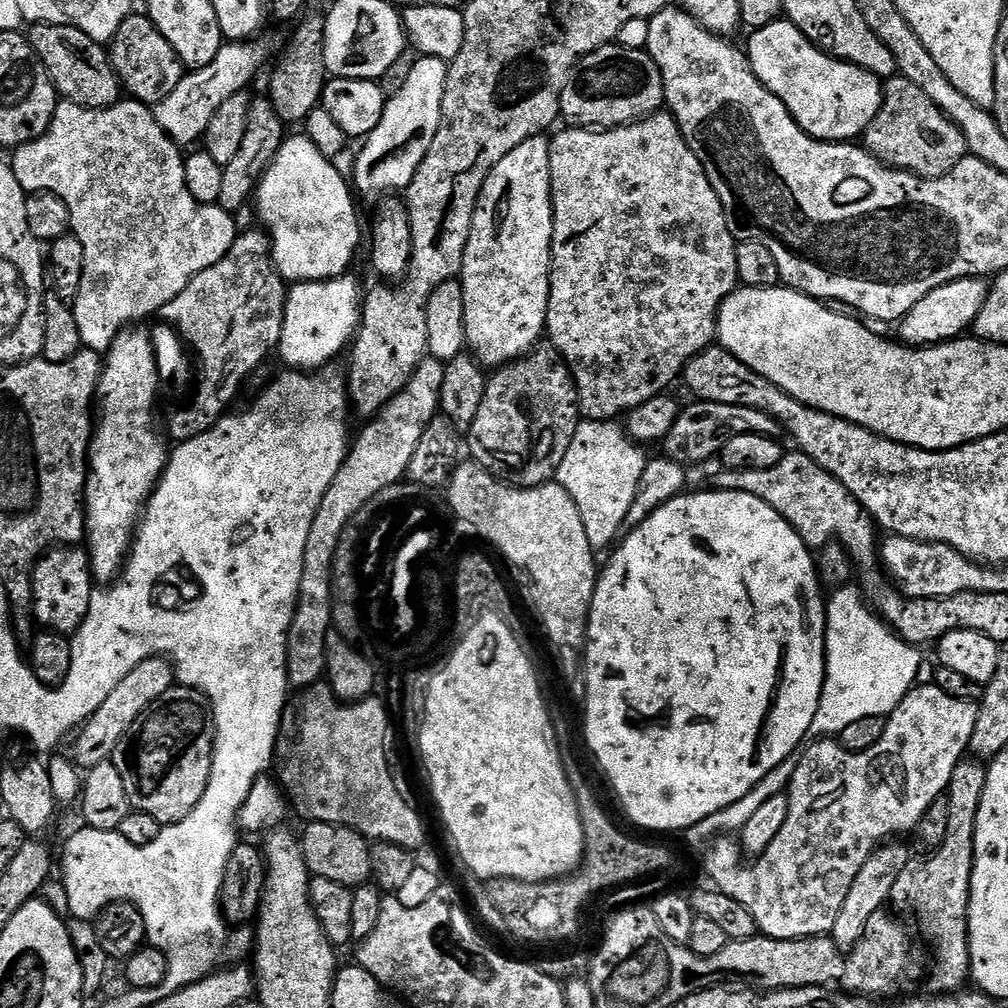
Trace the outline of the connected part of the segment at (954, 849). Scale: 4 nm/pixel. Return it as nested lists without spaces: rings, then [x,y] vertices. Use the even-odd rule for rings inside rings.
[[[961,759],[948,783],[948,825],[940,847],[925,860],[910,862],[898,874],[890,895],[891,903],[913,912],[920,919],[920,932],[936,947],[936,961],[931,961],[931,991],[936,994],[959,992],[969,983],[968,899],[972,881],[972,851],[978,806],[988,777],[987,767],[979,759]]]

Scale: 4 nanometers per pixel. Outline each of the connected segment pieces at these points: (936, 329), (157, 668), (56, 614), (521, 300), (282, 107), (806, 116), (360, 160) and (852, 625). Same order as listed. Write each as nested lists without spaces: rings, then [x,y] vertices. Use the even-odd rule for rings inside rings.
[[[967,276],[961,280],[950,282],[946,286],[938,286],[938,290],[930,290],[918,306],[914,306],[898,321],[898,336],[905,345],[913,348],[927,348],[934,344],[947,344],[950,340],[963,337],[964,332],[975,325],[978,310],[988,297],[989,281],[984,278]]]
[[[155,655],[144,662],[138,662],[138,666],[134,666],[134,670],[130,670],[130,674],[126,674],[126,678],[122,678],[122,682],[114,686],[114,690],[110,690],[102,706],[98,706],[98,710],[94,710],[94,714],[89,716],[75,733],[76,741],[72,744],[72,752],[70,751],[72,763],[77,769],[87,770],[98,766],[98,762],[111,760],[112,752],[118,746],[122,734],[126,734],[126,730],[134,726],[136,719],[173,686],[172,666],[164,657]]]
[[[53,546],[32,569],[32,615],[41,629],[75,633],[90,610],[94,577],[88,553],[80,546]]]
[[[547,135],[526,138],[493,166],[484,179],[484,185],[480,187],[480,195],[476,197],[476,209],[472,214],[458,279],[464,303],[464,342],[467,351],[485,370],[502,368],[528,355],[541,343],[546,332],[548,282],[552,270],[551,149]]]
[[[306,22],[295,25],[296,33],[292,41],[284,48],[284,57],[280,65],[272,72],[272,81],[268,84],[267,99],[272,101],[272,108],[281,120],[304,122],[308,115],[321,103],[326,83],[326,73],[322,63],[322,32],[319,27]]]
[[[777,18],[772,23],[755,29],[749,36],[752,37],[748,40],[746,55],[752,63],[752,73],[784,103],[803,132],[816,140],[829,142],[856,142],[863,137],[864,131],[882,106],[884,85],[881,77],[867,72],[865,68],[848,64],[845,60],[838,60],[823,48],[811,44],[802,30],[798,30],[798,26],[794,26],[786,18]]]
[[[433,56],[413,59],[408,77],[387,97],[378,126],[363,137],[364,149],[355,153],[355,168],[350,176],[352,180],[356,179],[356,188],[362,195],[380,198],[407,189],[440,122],[440,103],[447,77],[448,64],[445,61]]]
[[[853,586],[837,587],[826,600],[826,607],[824,610],[824,621],[826,622],[826,630],[824,631],[824,685],[822,686],[822,694],[818,702],[818,714],[814,714],[814,722],[808,731],[808,736],[812,738],[839,737],[840,732],[845,730],[846,726],[851,725],[853,722],[861,721],[862,718],[872,718],[874,716],[887,718],[902,702],[902,698],[905,694],[917,683],[916,675],[920,672],[921,649],[915,644],[907,644],[903,638],[897,636],[896,633],[880,619],[879,615],[873,611],[863,591],[861,591],[859,587],[852,587]]]

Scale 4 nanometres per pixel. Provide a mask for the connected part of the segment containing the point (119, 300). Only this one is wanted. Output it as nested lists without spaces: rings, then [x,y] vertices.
[[[131,98],[121,99],[108,108],[83,108],[81,104],[71,102],[57,103],[47,130],[36,140],[21,145],[11,153],[12,169],[25,193],[53,192],[58,198],[62,198],[62,202],[66,202],[71,235],[76,236],[78,242],[82,242],[82,254],[84,255],[82,282],[78,286],[76,298],[71,301],[70,307],[74,314],[74,322],[78,322],[78,334],[83,347],[101,354],[107,353],[108,347],[112,345],[114,338],[121,330],[137,322],[144,322],[140,320],[154,315],[155,312],[157,315],[176,295],[186,290],[186,286],[198,273],[217,264],[231,250],[232,244],[236,241],[238,227],[236,228],[235,222],[232,221],[235,220],[233,213],[225,212],[219,203],[199,204],[190,194],[190,190],[186,190],[184,161],[181,145],[174,143],[162,130],[162,126],[158,126],[155,111],[149,105]]]

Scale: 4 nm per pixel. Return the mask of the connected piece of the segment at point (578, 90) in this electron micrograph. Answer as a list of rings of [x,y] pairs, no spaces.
[[[616,42],[603,44],[598,50],[580,57],[560,89],[560,116],[568,119],[569,125],[593,130],[621,128],[623,124],[632,124],[661,111],[665,104],[662,74],[652,55],[642,48],[621,48]]]

